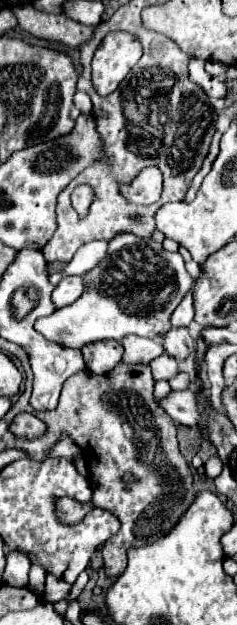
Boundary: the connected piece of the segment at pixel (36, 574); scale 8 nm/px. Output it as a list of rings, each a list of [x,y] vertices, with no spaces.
[[[32,565],[28,574],[28,588],[36,592],[39,596],[44,594],[45,571],[38,565]]]

